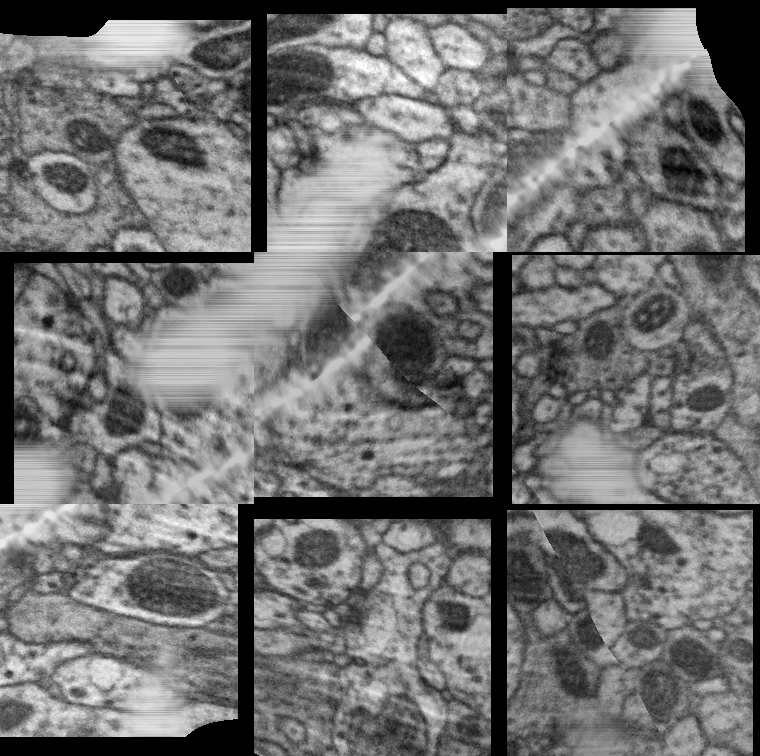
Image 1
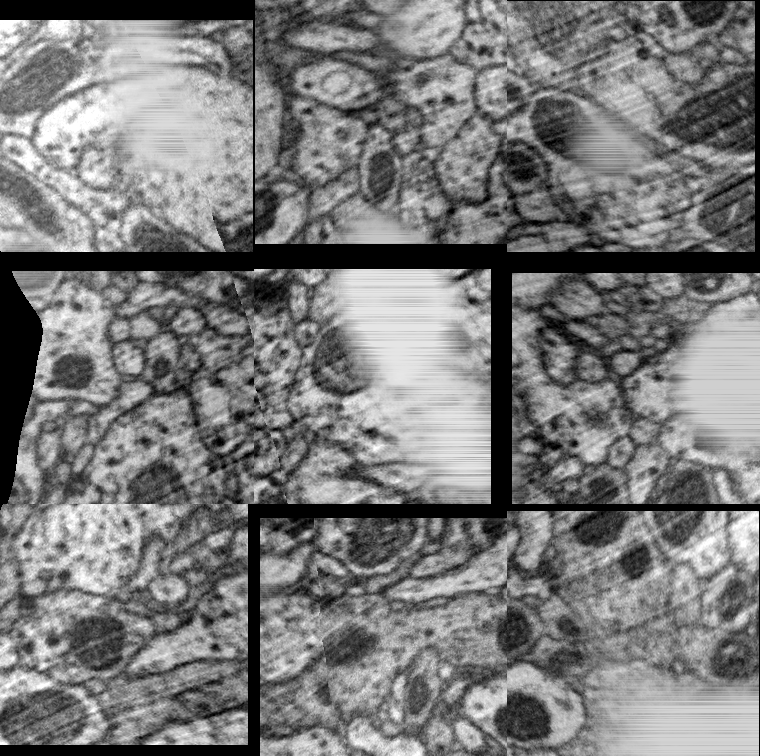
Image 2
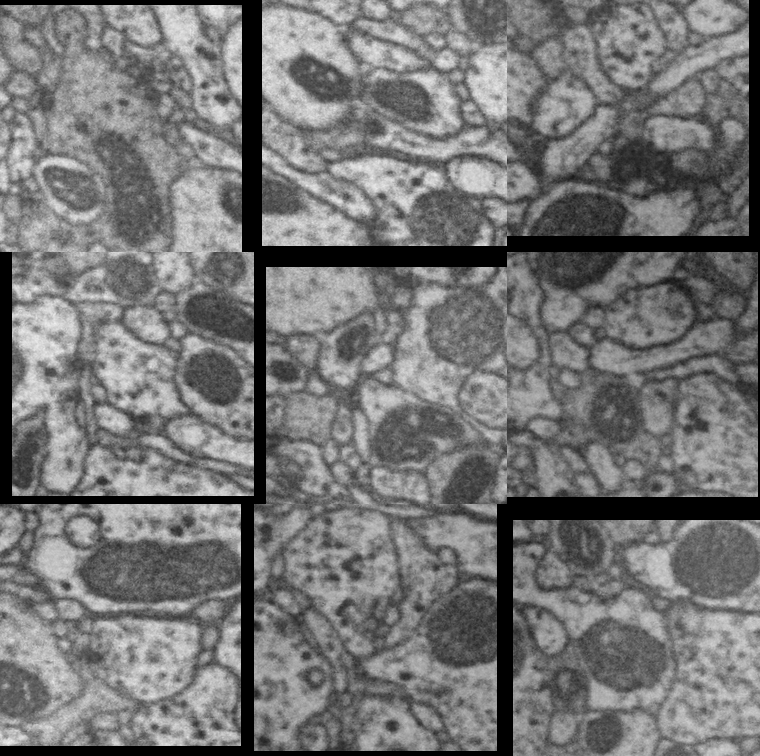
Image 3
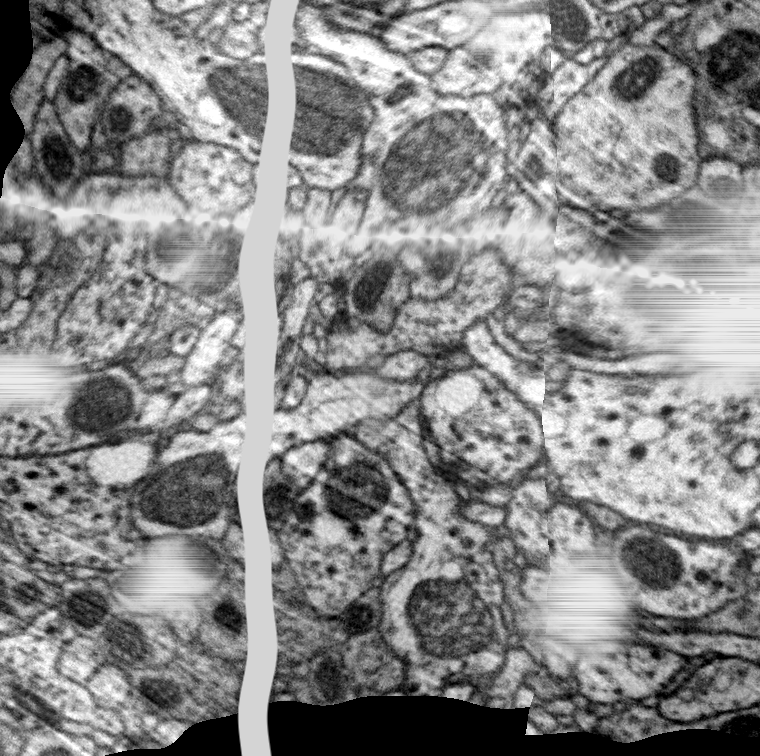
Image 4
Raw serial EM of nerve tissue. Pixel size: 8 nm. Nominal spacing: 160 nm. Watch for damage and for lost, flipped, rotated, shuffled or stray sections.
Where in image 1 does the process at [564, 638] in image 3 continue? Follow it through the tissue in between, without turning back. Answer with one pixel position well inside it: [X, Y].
[470, 573]

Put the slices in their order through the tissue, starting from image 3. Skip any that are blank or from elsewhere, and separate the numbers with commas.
3, 4, 1, 2

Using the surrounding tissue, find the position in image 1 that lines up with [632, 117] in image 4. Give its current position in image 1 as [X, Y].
[206, 192]

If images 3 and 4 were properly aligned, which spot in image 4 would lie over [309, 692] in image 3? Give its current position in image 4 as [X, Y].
[522, 545]

